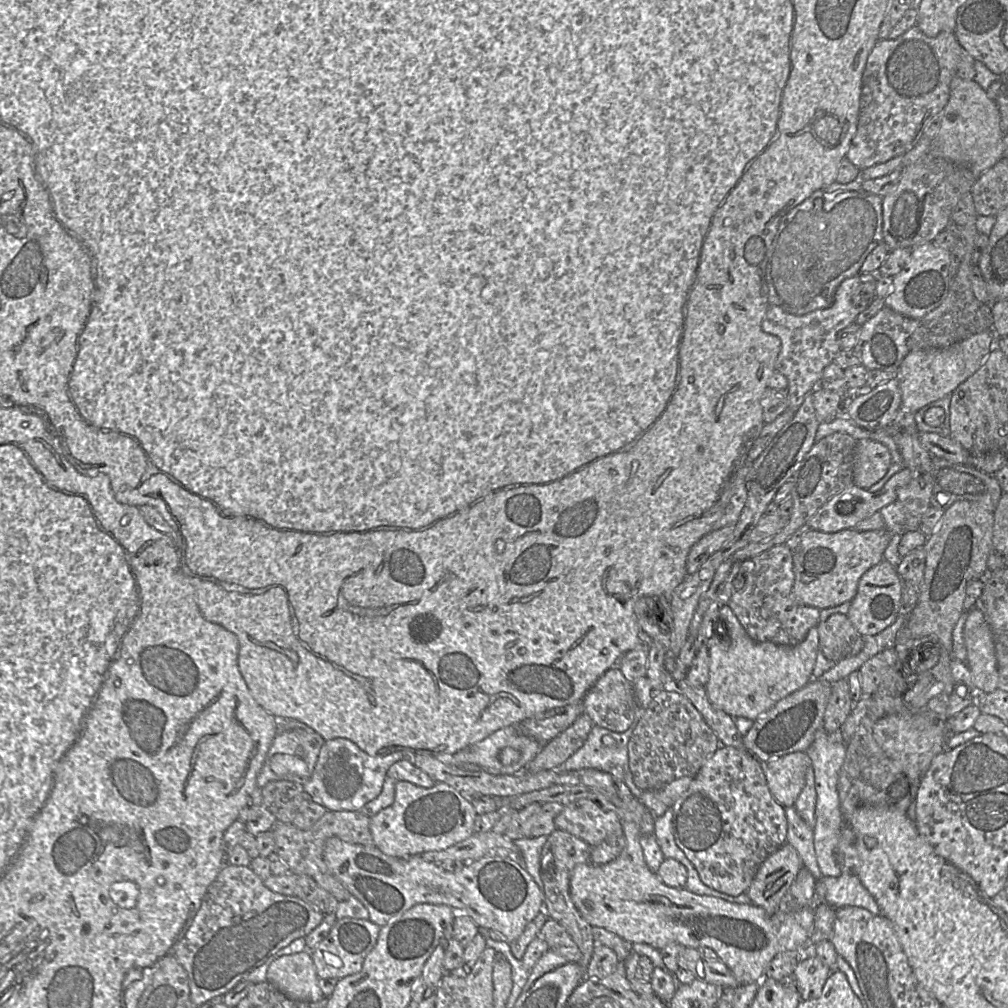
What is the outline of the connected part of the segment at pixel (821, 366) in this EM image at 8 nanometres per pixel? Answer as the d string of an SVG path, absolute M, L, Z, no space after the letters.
M860 273L845 279L837 288L834 301L830 307L818 309L805 315L793 315L784 311L780 306L770 305L762 321L764 332L776 335L781 340L781 350L775 362L775 368L788 380L789 409L796 413L804 402L806 394L815 390L822 378L826 366L833 362L837 353L841 350L838 342L838 333L842 329L855 322L859 313L864 311L876 297L877 274Z

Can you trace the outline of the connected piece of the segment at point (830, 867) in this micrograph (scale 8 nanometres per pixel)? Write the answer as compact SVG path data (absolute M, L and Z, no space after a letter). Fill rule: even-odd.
M821 728L816 732L814 741L806 753L811 759L817 793L816 820L813 827L815 855L822 876L838 877L844 871L836 859L836 848L843 825L838 780L846 757L846 744L840 739L840 731L838 734L830 734Z

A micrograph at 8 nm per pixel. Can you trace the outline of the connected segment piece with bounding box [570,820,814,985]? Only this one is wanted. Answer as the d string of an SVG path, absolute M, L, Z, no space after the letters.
M622 820L621 825L626 839L621 854L606 864L594 864L591 861L577 864L570 876L571 900L591 926L602 927L632 944L646 943L659 950L670 943L695 949L710 948L732 971L740 985L760 983L767 966L776 955L801 951L810 941L814 923L813 907L794 913L768 913L752 903L737 904L714 896L697 895L687 889L669 887L649 869L640 845L639 827L630 820Z

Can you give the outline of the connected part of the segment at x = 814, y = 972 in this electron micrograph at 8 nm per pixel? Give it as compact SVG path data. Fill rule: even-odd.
M817 957L800 959L792 977L797 983L801 1000L818 998L832 970Z

